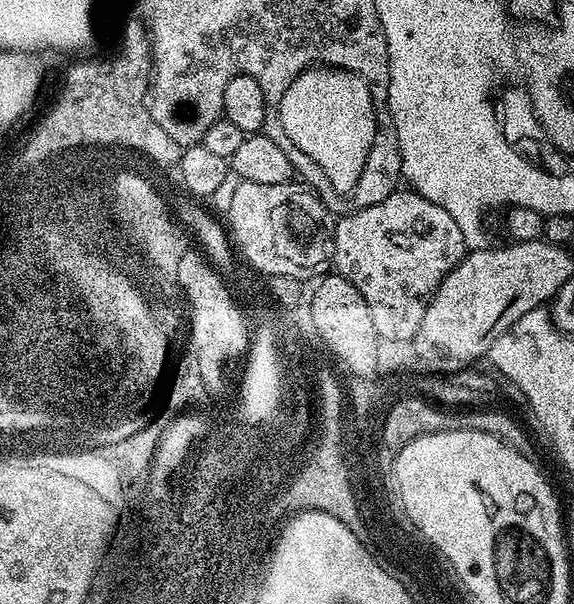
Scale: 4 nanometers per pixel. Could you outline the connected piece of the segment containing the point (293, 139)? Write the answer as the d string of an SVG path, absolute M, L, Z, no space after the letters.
M312 66L302 72L285 90L279 103L279 124L285 130L288 143L298 153L308 154L318 171L322 171L330 186L348 195L354 191L367 164L369 150L375 144L378 117L372 106L371 88L359 75L343 69Z

